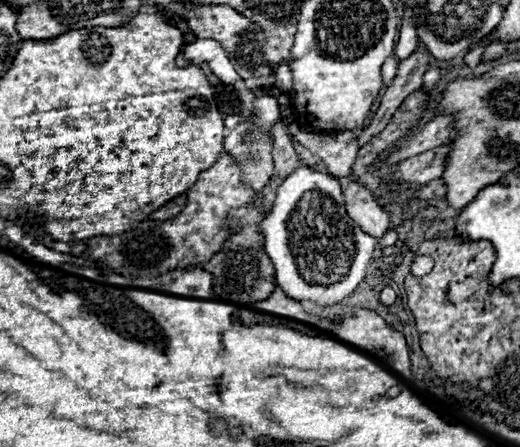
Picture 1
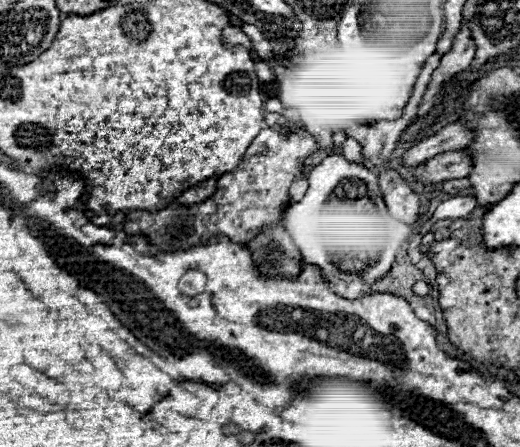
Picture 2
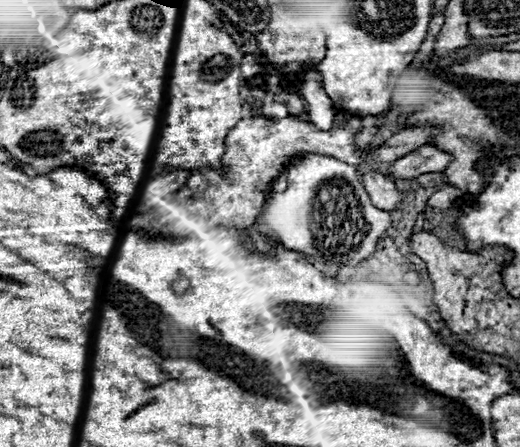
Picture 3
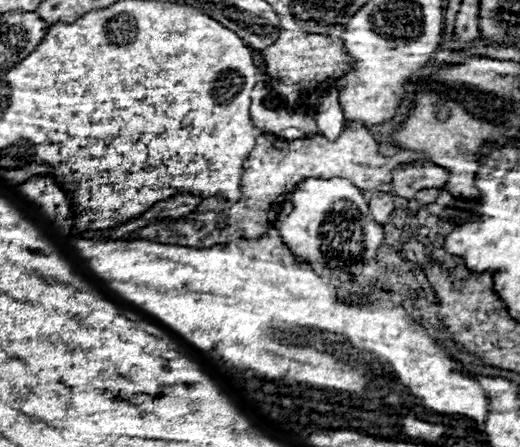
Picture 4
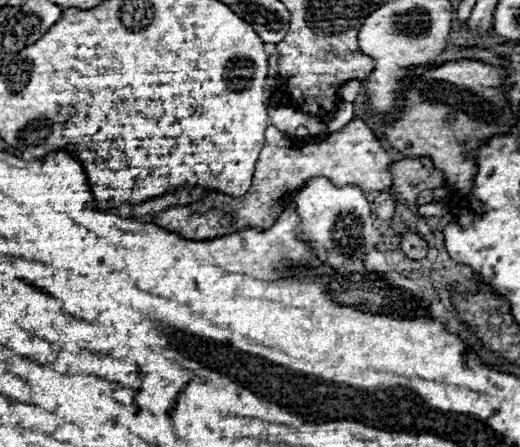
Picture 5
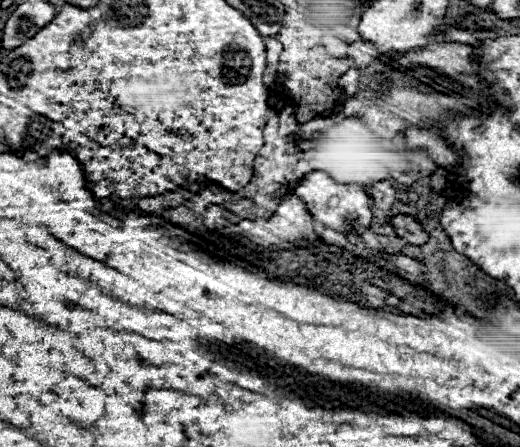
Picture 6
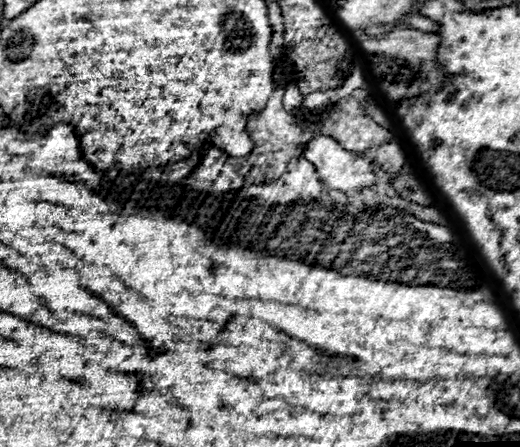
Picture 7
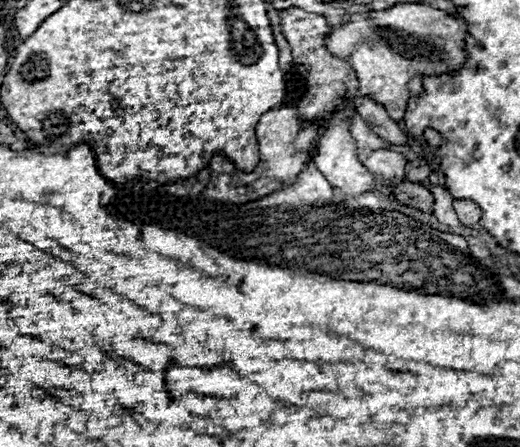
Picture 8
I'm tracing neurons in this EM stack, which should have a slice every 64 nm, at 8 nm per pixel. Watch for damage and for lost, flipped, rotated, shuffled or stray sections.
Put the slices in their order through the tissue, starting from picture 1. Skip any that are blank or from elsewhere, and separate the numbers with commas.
1, 2, 3, 4, 5, 6, 7, 8

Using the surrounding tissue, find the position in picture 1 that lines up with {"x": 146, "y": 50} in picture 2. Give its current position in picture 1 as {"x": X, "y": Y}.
{"x": 105, "y": 70}

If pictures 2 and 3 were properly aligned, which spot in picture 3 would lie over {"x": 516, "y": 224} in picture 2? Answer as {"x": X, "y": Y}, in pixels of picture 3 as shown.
{"x": 505, "y": 217}

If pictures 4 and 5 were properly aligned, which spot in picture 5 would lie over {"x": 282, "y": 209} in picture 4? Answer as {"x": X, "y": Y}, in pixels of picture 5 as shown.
{"x": 290, "y": 205}

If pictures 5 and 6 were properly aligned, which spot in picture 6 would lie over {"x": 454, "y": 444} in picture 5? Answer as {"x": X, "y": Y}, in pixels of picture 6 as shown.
{"x": 462, "y": 433}

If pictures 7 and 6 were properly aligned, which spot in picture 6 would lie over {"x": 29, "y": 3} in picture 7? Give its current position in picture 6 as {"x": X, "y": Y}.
{"x": 29, "y": 29}

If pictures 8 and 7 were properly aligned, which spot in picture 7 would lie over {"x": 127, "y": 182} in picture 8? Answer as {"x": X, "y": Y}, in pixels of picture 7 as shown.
{"x": 109, "y": 163}

